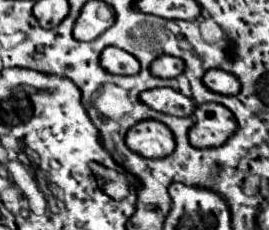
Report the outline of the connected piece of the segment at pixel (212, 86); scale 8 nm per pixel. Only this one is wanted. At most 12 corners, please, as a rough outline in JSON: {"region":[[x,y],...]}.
{"region":[[208,70],[204,86],[216,94],[240,92],[236,76],[224,70]]}

